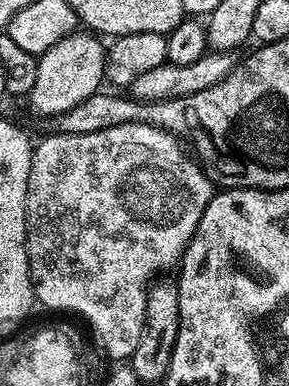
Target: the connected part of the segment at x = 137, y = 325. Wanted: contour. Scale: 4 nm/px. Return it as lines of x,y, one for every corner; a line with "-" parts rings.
125,124
124,126
112,126
112,130
96,130
96,134
64,134
58,132
54,136
46,136
42,141
33,145
34,153
32,154
32,162
28,170
28,190
26,191
26,253
28,254
28,262
30,263
30,277
34,283
34,295
39,305
43,304
46,308
63,308
66,312
75,312
78,316
86,319
88,327
94,331
94,336
98,339
98,344
114,359
114,362
129,361
130,356
136,350
136,346
140,343
140,334
144,326
144,318
146,317
146,289
148,285
155,279
156,273
160,268
166,268
169,264
177,265
182,259
182,254
186,250
186,244
192,238
192,234
196,230
196,226
200,222
200,218
208,202
214,197
216,185
209,175
204,171
201,163
197,159
188,155
187,149
181,148
179,141
171,136
165,128
155,128
152,124

